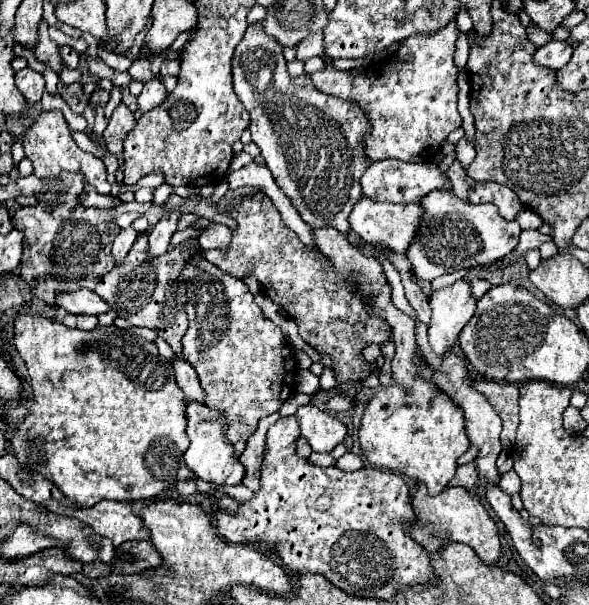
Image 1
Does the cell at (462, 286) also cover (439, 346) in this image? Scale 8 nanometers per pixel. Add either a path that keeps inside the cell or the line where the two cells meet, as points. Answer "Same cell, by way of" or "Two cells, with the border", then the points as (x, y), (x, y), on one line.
Same cell, by way of (447, 323)

